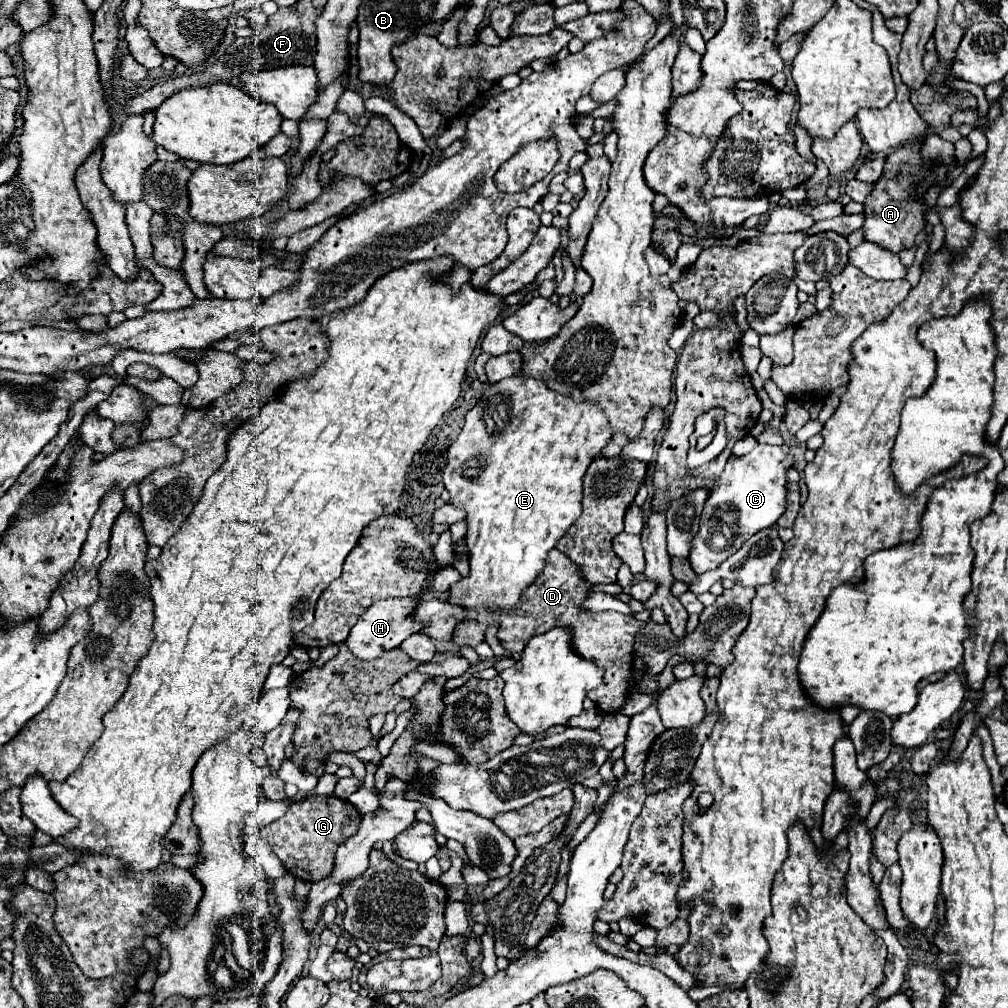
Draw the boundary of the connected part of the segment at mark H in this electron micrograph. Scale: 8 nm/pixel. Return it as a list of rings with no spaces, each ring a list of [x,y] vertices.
[[[383,599],[373,603],[361,617],[359,621],[353,625],[349,637],[343,641],[347,645],[347,649],[363,661],[371,661],[371,659],[379,659],[379,655],[383,655],[385,651],[391,651],[395,647],[401,645],[401,641],[405,641],[409,635],[413,635],[415,631],[419,631],[423,625],[413,623],[407,619],[409,613],[415,611],[415,601],[413,599]]]

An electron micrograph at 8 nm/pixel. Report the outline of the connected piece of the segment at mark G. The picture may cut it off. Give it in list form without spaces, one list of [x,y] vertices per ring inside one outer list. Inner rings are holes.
[[[309,795],[303,801],[289,805],[281,819],[265,825],[261,837],[273,847],[289,873],[303,881],[319,881],[331,873],[337,847],[357,833],[359,821],[361,813],[357,813],[349,801],[331,795]]]

